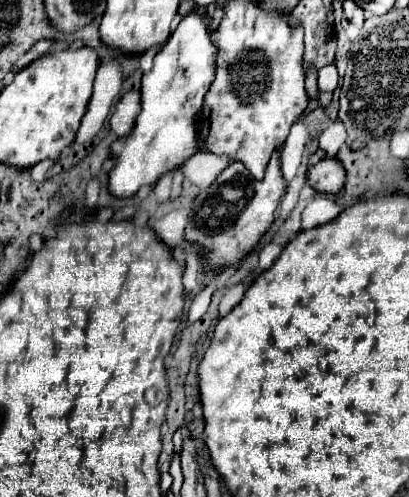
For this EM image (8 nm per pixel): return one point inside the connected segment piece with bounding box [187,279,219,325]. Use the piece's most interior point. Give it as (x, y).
(201, 302)

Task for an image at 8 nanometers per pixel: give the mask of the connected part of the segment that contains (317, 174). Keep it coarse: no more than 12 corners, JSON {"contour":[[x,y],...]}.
{"contour":[[325,157],[307,173],[317,193],[339,193],[345,169]]}

